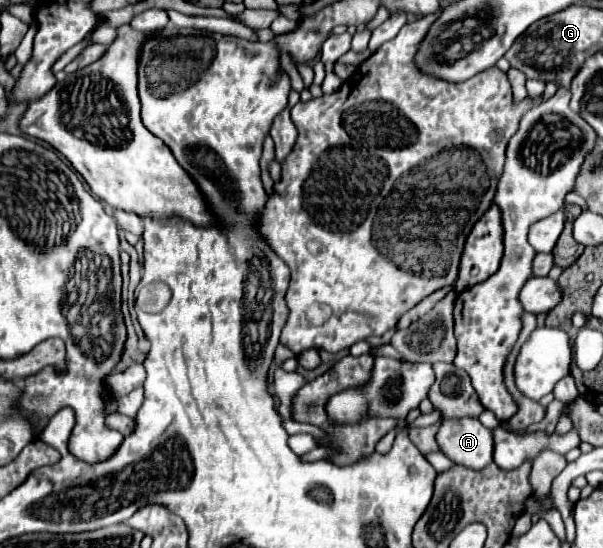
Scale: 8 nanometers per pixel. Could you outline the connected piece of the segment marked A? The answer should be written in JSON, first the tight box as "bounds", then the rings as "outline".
{"bounds":[438,418,492,470],"outline":[[[478,418],[442,420],[438,428],[438,446],[454,462],[480,470],[492,462],[492,430],[484,428]]]}

